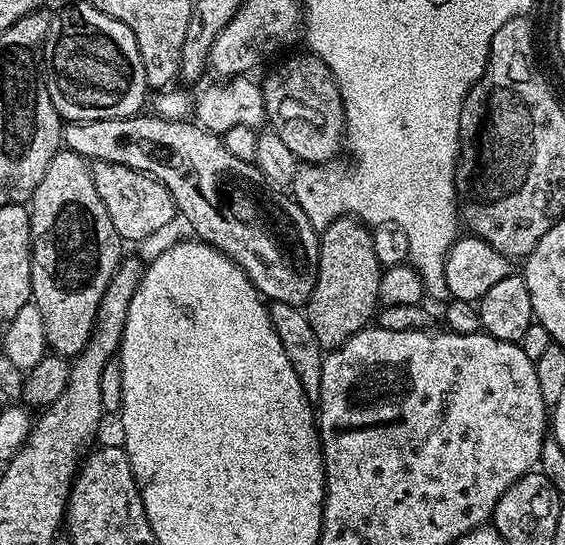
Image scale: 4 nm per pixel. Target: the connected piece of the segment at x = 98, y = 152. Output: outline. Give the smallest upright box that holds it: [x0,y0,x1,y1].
[61,113,320,308]

